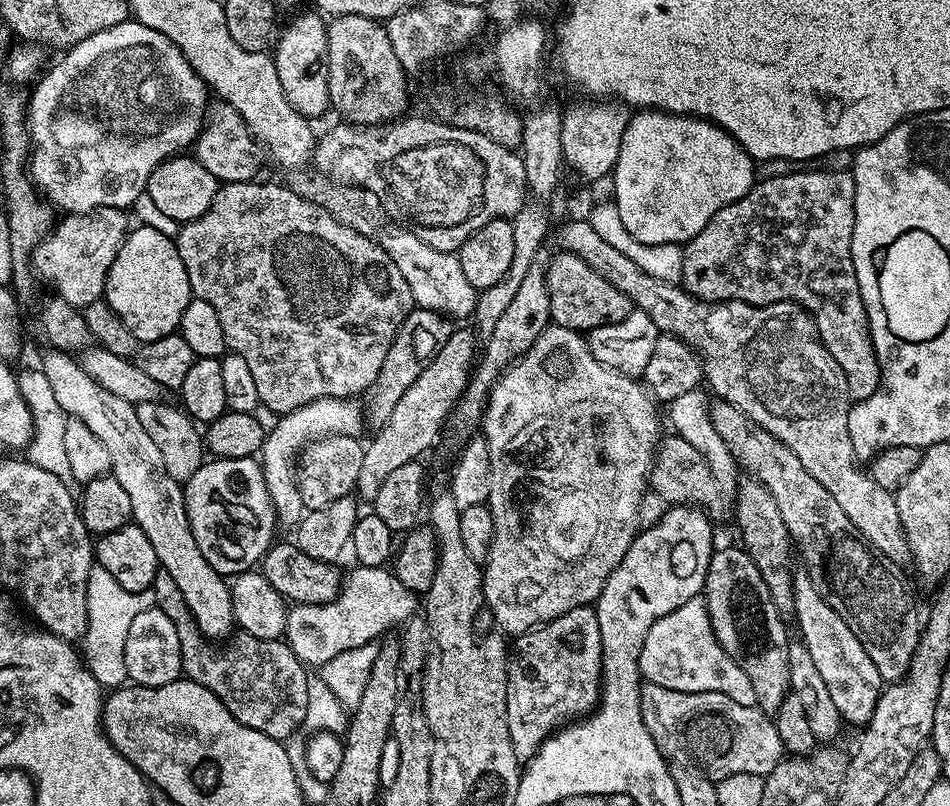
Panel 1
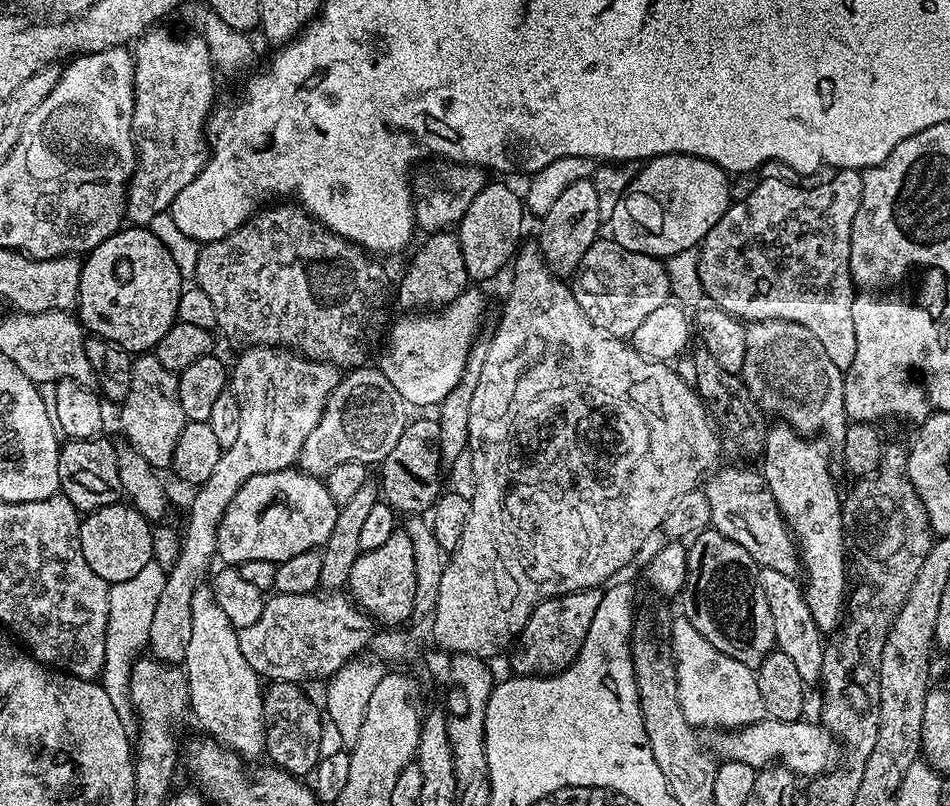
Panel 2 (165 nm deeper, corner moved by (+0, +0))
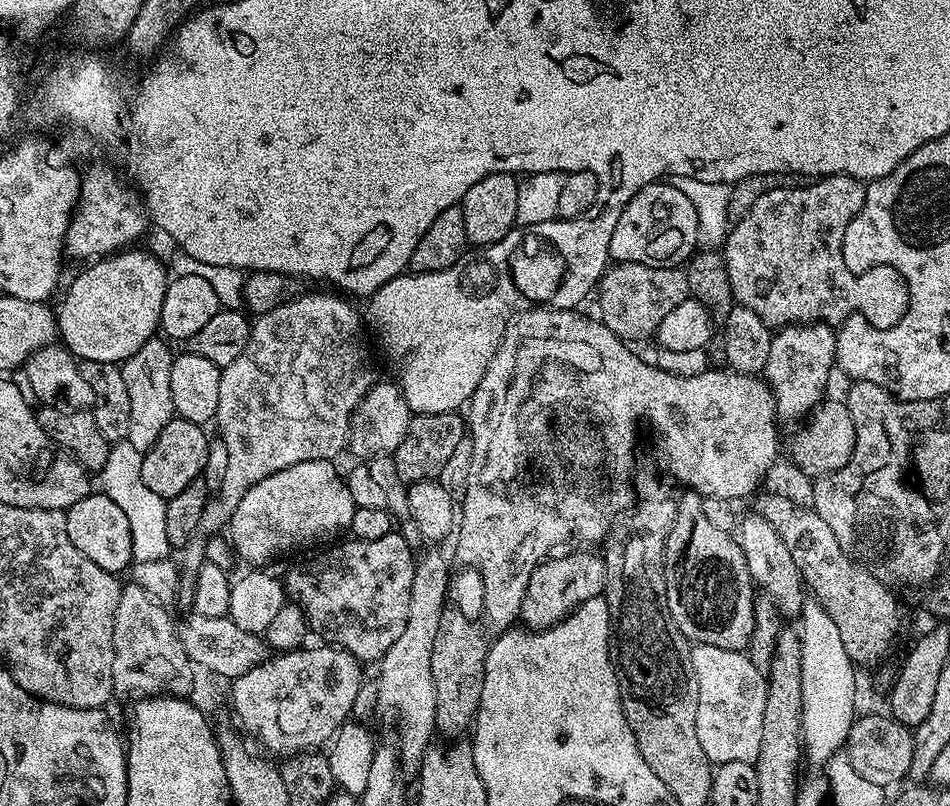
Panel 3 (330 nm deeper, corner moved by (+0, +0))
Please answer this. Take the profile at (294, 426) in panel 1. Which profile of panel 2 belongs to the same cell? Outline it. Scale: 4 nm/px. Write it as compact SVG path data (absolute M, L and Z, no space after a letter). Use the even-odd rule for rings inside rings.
M372 367L351 369L328 396L322 418L300 451L298 466L301 471L326 478L343 462L374 466L394 450L410 420L408 405L384 372Z

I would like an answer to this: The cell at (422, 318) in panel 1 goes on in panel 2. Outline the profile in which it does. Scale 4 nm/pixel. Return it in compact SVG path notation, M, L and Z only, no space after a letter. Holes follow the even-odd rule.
M455 231L433 232L423 237L420 249L412 256L404 277L400 280L400 289L394 296L400 299L404 310L439 310L451 300L456 300L463 292L469 291L470 281L466 274L466 262L462 259L462 246Z

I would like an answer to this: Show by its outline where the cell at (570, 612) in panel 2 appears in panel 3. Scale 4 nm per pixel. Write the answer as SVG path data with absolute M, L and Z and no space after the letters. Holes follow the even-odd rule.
M576 550L568 552L565 556L553 555L543 560L530 574L530 582L526 585L526 598L522 598L522 606L518 617L523 627L540 632L543 628L554 626L562 622L582 602L601 595L606 582L606 566L603 555L592 550Z

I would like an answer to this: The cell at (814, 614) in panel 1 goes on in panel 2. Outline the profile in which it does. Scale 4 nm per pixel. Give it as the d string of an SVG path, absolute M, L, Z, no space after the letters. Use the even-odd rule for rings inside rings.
M783 422L767 429L764 434L762 475L768 484L778 510L792 529L800 550L803 567L808 568L808 584L803 585L804 597L814 614L814 622L821 633L835 633L846 616L846 533L842 522L842 492L832 481L828 465L829 445L820 438L809 438L795 432Z

